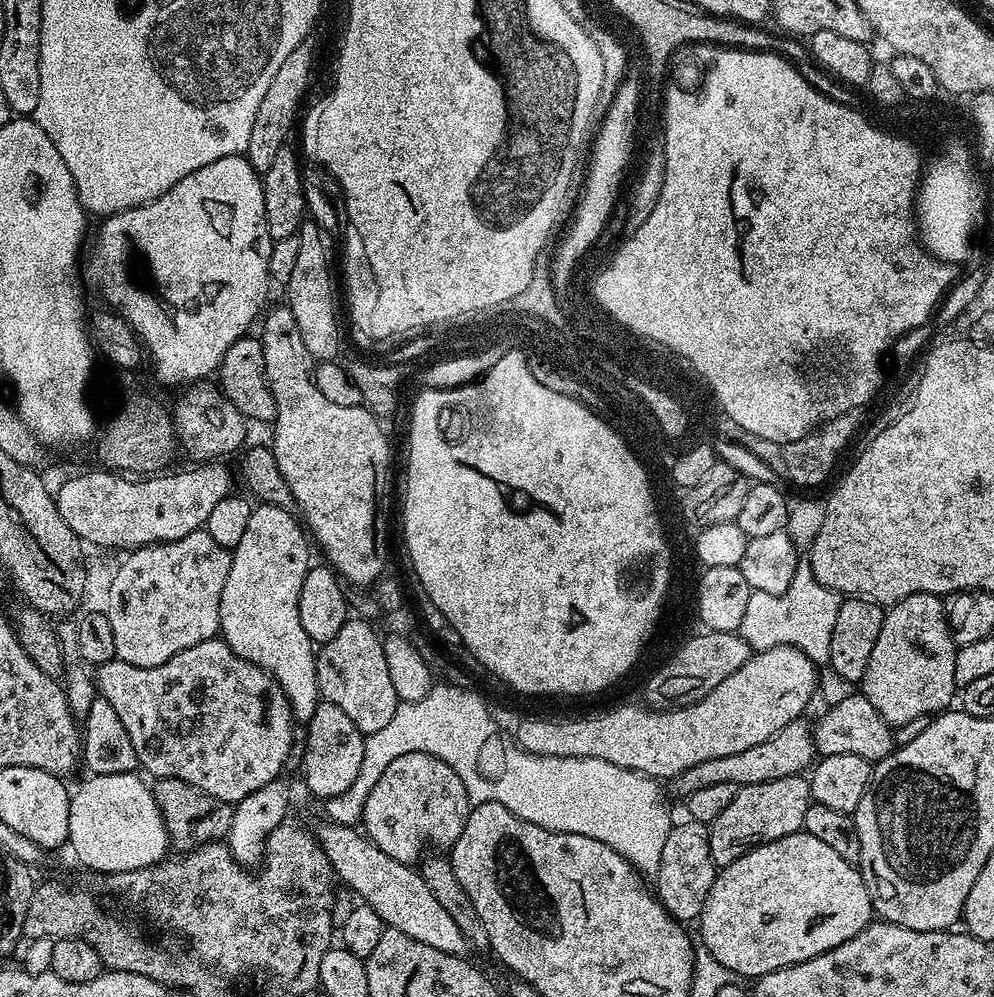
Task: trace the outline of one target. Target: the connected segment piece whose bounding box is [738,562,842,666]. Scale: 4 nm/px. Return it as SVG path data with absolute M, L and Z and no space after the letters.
M806 562L796 567L794 582L782 590L782 594L754 592L746 601L746 614L738 629L740 636L752 647L753 653L765 652L774 646L794 646L806 654L813 664L827 665L830 654L830 634L834 634L834 622L838 618L841 593L822 586L814 578L812 567Z

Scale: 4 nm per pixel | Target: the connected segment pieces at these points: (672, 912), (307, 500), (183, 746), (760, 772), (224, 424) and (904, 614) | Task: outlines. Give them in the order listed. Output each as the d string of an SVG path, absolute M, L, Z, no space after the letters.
M685 819L683 823L673 823L670 834L666 834L662 862L658 862L658 870L654 873L654 895L669 916L681 922L696 922L706 906L706 898L710 894L710 886L714 886L718 867L710 854L709 825L690 819Z
M280 306L272 313L269 311L259 325L258 339L264 348L266 378L268 389L272 391L276 418L271 429L270 447L282 470L282 478L290 488L293 505L298 509L311 539L320 543L324 556L341 581L364 590L375 585L385 575L384 570L384 520L376 513L376 463L388 460L392 452L388 449L389 433L380 429L376 419L367 408L337 406L323 397L316 385L314 361L306 342L302 342L302 333L298 331L298 322L287 306Z
M223 638L198 642L198 646L190 646L190 650L182 650L178 654L174 654L174 658L162 662L162 666L143 668L142 666L130 666L130 662L111 660L95 669L94 683L99 695L104 696L106 702L110 702L110 706L114 706L118 718L122 718L122 726L126 726L126 734L130 734L130 742L134 742L134 754L139 767L145 768L152 778L161 780L178 778L182 782L202 790L206 795L213 796L222 804L235 805L240 799L261 789L266 783L280 778L285 771L283 770L284 763L287 762L288 755L292 752L292 724L294 725L292 705L284 697L284 691L280 689L278 682L266 669L259 668L257 664L252 664L246 658L234 654L234 650L230 650L230 646Z
M804 718L792 720L782 730L778 730L778 734L770 734L766 742L750 746L750 750L726 754L726 758L710 758L710 762L698 762L698 766L690 766L684 769L682 775L675 777L674 784L681 788L681 793L687 794L722 782L734 782L739 787L746 787L786 778L787 775L801 775L817 755L816 743L812 740L812 728L806 721Z
M197 382L187 385L183 389L184 392L176 400L176 405L171 405L170 417L172 419L172 427L174 429L175 439L193 456L196 462L216 462L221 459L223 452L232 452L244 440L249 425L246 423L244 416L231 402L229 402L220 391L219 387L212 382Z
M915 592L902 598L885 611L878 642L874 642L870 662L866 662L862 695L893 726L923 716L932 718L951 709L958 696L958 685L954 682L957 647L948 629L941 597Z

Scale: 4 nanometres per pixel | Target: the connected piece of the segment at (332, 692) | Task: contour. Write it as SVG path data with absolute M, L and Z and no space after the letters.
M349 618L342 630L338 630L334 638L330 638L330 642L319 645L316 653L316 681L321 697L334 702L334 706L339 706L350 717L350 722L354 722L354 726L358 726L358 730L365 734L382 730L382 726L386 726L386 722L394 718L398 703L383 654L384 641L381 633L376 633L368 624L371 623L364 618Z

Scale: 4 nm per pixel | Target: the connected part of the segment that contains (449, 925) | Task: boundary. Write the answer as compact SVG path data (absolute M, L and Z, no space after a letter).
M324 822L318 831L318 839L335 879L339 883L341 880L349 893L360 895L359 899L369 904L387 927L402 930L402 934L418 942L426 942L426 946L434 946L434 950L455 956L469 955L470 949L466 938L462 938L462 930L458 930L454 918L450 918L446 909L434 899L430 886L426 886L413 865L394 862L394 858L390 858L390 854L382 854L382 850L378 850L363 831L347 824Z

